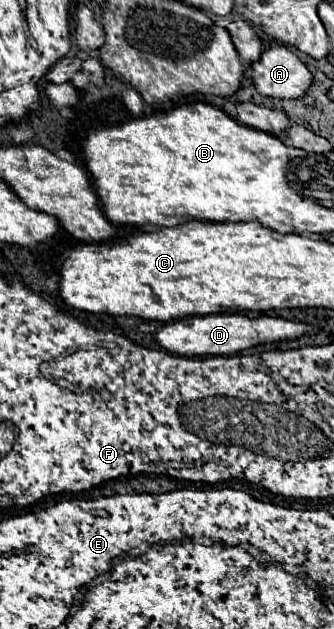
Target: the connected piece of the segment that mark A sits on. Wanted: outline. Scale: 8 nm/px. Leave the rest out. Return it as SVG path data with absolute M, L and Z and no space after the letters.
M271 46L251 70L257 92L271 98L301 98L313 84L309 68L287 46Z

